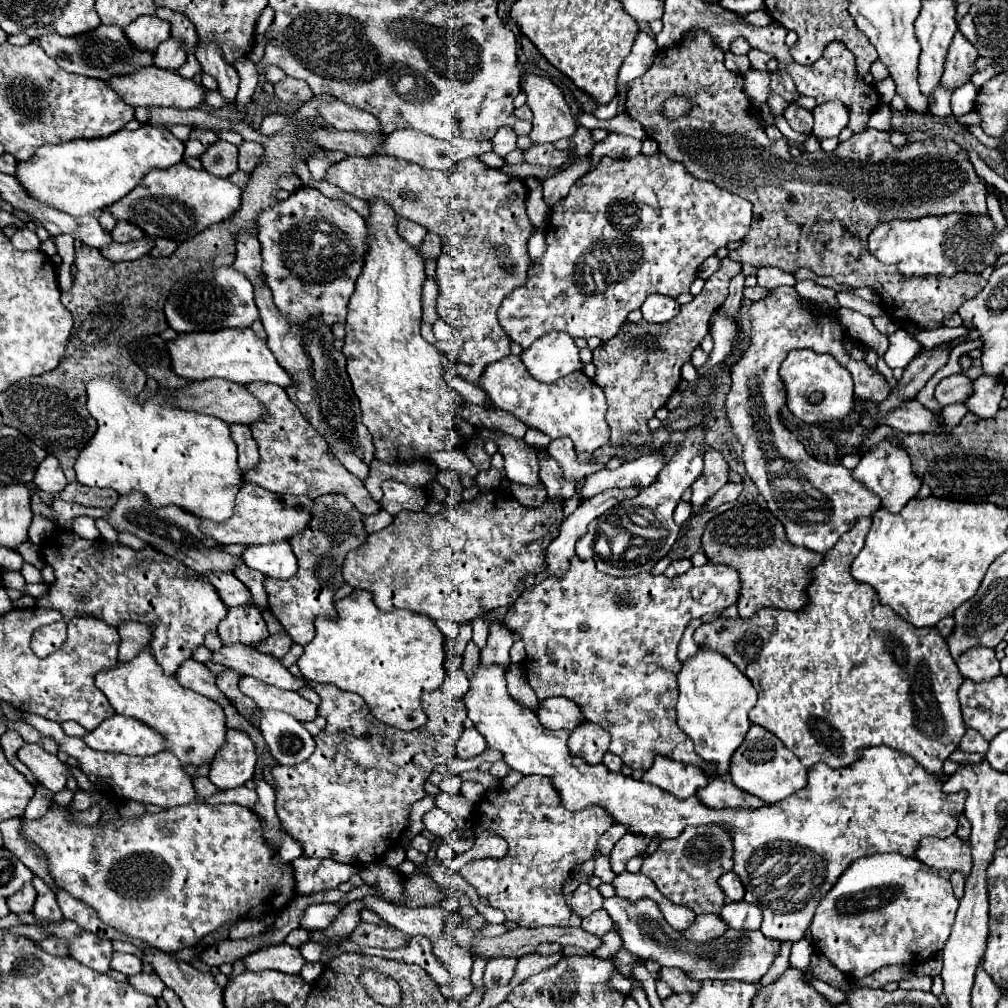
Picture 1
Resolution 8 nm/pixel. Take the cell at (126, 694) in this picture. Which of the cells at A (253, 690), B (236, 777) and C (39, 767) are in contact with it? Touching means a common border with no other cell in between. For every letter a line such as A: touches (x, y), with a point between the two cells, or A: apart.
A: apart
B: touches (221, 746)
C: apart

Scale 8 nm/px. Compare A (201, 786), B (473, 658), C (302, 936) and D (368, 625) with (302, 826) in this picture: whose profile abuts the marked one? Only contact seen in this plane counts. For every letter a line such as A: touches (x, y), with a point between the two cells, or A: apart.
A: apart
B: touches (466, 673)
C: apart
D: touches (377, 717)

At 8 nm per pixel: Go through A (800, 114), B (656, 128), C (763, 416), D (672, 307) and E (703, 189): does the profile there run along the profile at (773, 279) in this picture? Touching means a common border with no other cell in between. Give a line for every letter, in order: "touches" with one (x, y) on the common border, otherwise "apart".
A: apart
B: touches (777, 267)
C: touches (781, 285)
D: apart
E: apart

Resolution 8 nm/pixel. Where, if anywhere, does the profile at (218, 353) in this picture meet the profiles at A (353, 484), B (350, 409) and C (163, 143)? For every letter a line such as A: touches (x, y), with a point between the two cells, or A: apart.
A: touches (267, 382)
B: touches (280, 365)
C: apart

